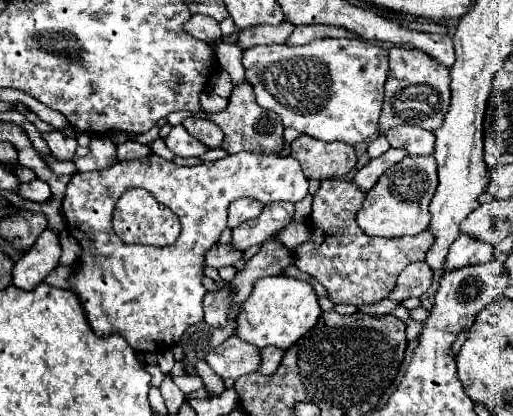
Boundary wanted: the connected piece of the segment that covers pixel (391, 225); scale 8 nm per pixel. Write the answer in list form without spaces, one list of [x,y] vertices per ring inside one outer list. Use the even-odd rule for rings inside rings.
[[[408,156],[400,164],[392,166],[380,176],[376,186],[368,192],[362,210],[358,212],[358,224],[368,236],[396,238],[408,234],[420,234],[428,228],[428,206],[438,186],[436,158],[434,156]]]

